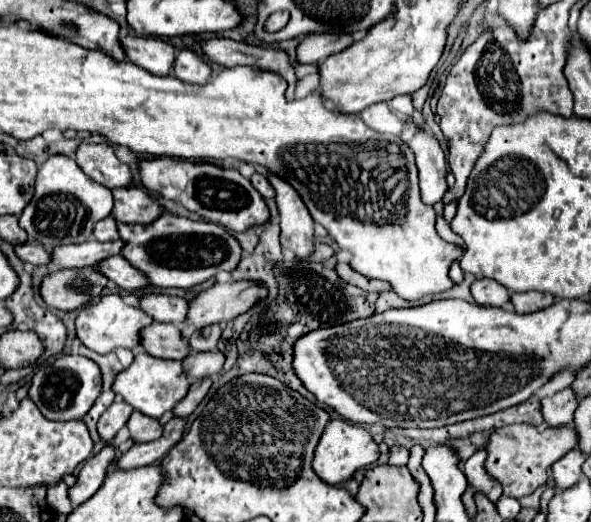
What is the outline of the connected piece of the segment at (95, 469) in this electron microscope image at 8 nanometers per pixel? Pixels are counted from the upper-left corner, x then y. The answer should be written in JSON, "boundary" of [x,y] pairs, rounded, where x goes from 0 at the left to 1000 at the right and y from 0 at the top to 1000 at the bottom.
{"boundary":[[[179,852],[166,872],[152,875],[149,887],[139,895],[139,902],[129,918],[129,929],[122,937],[115,937],[118,960],[125,967],[149,960],[173,933],[173,925],[179,918],[179,902],[193,883],[196,883],[196,860],[190,852]]]}

